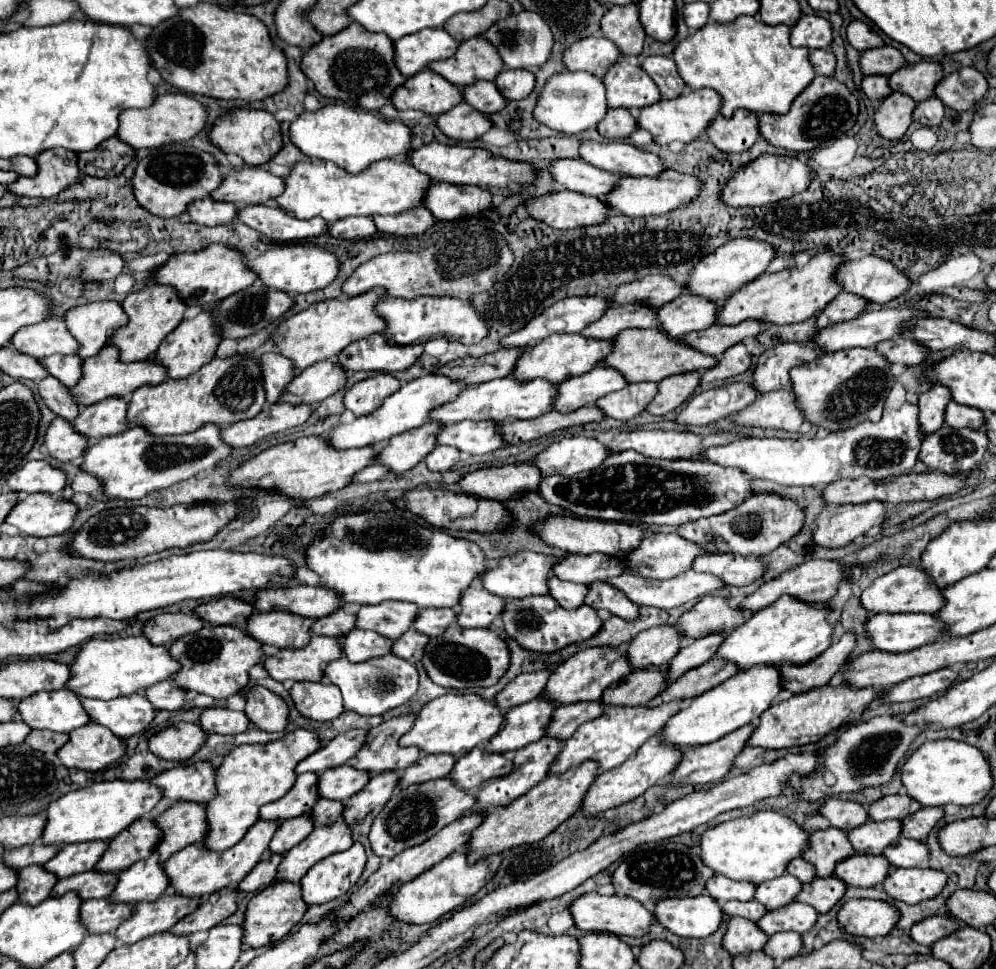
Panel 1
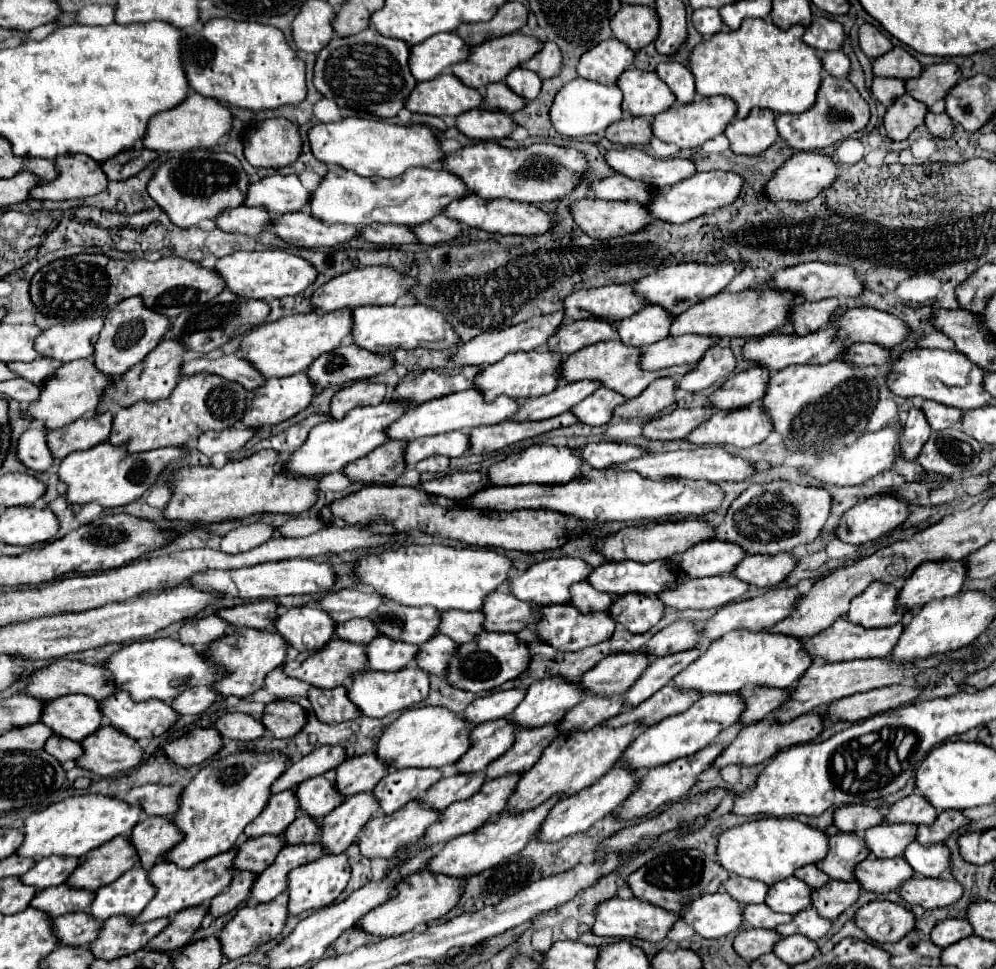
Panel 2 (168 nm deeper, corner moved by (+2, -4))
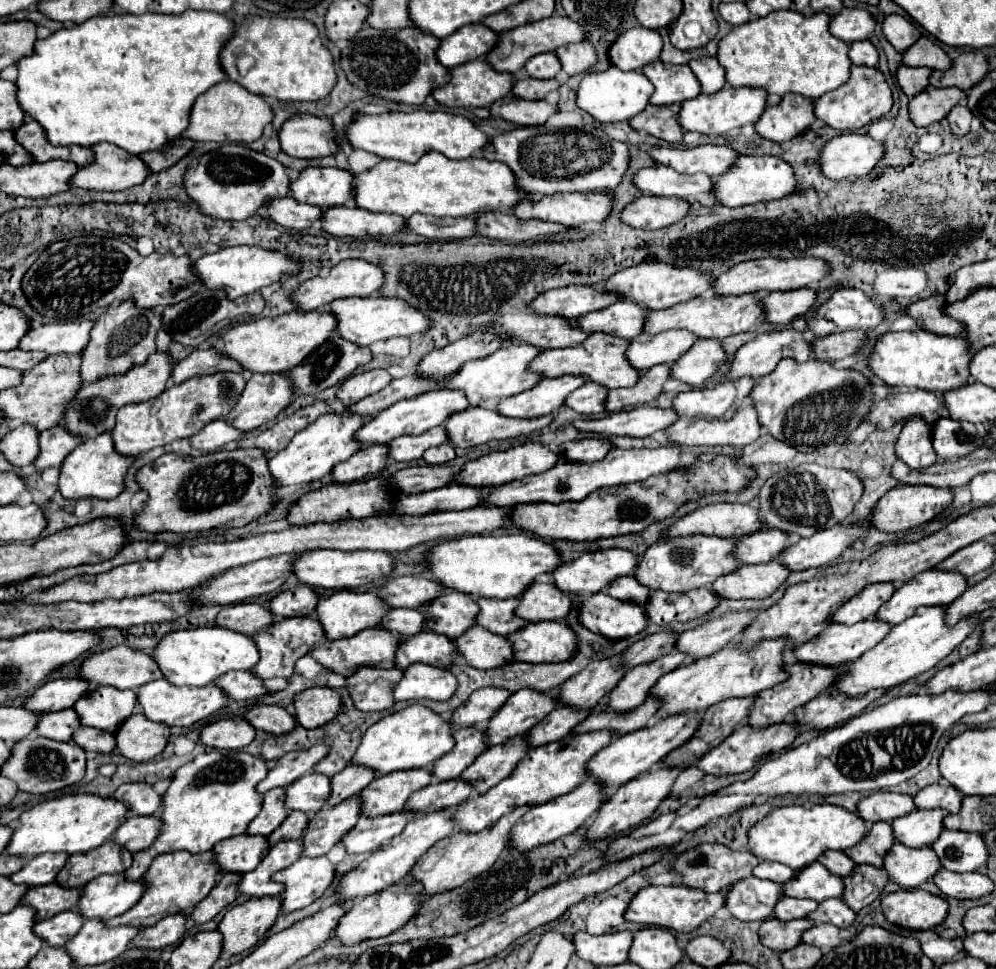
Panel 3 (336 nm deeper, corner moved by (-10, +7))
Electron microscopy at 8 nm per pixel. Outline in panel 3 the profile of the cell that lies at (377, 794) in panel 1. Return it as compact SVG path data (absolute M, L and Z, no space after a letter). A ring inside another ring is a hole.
M359 795L345 799L335 807L323 807L319 813L309 815L309 827L303 837L307 845L305 857L319 857L327 855L355 825L361 817L361 803Z

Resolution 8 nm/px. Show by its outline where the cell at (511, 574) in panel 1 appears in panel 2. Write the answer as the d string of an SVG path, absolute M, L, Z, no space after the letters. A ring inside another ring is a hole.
M551 558L551 560L543 560L543 562L533 564L523 576L513 576L513 580L509 580L509 586L511 586L511 592L519 600L537 602L541 606L567 604L571 601L571 584L587 580L591 572L593 572L593 566L589 566L585 560L579 560L579 558Z

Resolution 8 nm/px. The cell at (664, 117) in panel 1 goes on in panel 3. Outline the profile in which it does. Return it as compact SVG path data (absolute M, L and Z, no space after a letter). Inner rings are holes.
M725 85L715 95L697 95L695 99L681 103L679 125L685 131L697 131L703 135L725 135L731 129L743 127L747 123L755 123L765 109L765 97L767 93L757 87L737 87L735 89L735 87Z

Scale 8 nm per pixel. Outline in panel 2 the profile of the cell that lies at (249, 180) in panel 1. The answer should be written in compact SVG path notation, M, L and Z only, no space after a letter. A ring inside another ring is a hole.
M295 174L289 176L267 176L253 182L247 192L247 206L257 206L267 210L271 216L299 212L311 200L311 192L299 182Z

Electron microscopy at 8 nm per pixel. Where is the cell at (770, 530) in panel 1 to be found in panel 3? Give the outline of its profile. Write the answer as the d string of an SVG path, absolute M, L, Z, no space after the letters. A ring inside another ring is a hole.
M805 463L797 467L787 467L775 475L771 475L757 499L759 499L759 521L765 527L779 529L795 539L809 537L817 531L829 529L845 521L851 513L855 503L861 499L863 485L861 481L845 469L831 469L817 463Z

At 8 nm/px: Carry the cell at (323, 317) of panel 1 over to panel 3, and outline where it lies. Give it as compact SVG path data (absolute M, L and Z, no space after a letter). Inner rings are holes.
M289 311L279 317L259 317L241 323L223 335L223 349L227 357L239 361L249 373L287 373L303 357L311 355L319 345L335 335L337 319L331 311Z

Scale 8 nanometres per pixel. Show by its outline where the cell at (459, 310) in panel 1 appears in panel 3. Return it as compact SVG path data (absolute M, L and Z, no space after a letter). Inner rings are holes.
M347 297L331 303L331 313L335 313L339 321L339 335L347 341L353 341L361 347L367 347L375 341L385 341L397 335L411 337L415 333L425 333L433 321L423 315L403 299L395 297Z

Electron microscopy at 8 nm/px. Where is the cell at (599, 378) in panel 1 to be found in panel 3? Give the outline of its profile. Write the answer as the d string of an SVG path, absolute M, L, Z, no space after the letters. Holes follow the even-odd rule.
M563 375L559 379L543 379L539 385L535 385L531 391L523 391L515 397L503 399L499 403L499 413L507 417L541 417L557 411L565 405L565 399L569 393L579 389L587 383L587 377L575 377L575 375Z

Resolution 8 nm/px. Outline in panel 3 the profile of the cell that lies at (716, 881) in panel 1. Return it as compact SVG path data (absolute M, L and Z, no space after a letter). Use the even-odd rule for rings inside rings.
M761 861L755 869L753 869L753 875L759 877L759 879L769 879L769 881L775 881L775 883L787 883L791 877L793 877L793 869L787 869L787 865L779 865L779 863L773 863L773 861Z

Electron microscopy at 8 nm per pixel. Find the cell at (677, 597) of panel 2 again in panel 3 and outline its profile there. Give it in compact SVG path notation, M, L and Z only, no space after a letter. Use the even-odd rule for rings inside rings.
M775 559L759 565L741 565L713 581L711 591L721 599L765 599L787 575L789 569Z

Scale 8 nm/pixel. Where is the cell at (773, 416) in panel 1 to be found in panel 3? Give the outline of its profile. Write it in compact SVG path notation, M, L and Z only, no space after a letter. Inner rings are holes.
M751 403L741 405L731 419L679 419L667 427L675 445L749 445L761 437L761 423Z

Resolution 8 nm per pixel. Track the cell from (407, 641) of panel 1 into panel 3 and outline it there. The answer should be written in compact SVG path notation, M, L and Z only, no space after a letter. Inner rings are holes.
M479 625L455 637L453 643L467 665L477 669L493 669L511 661L511 645L507 645L507 639L487 633L487 629L479 629Z

